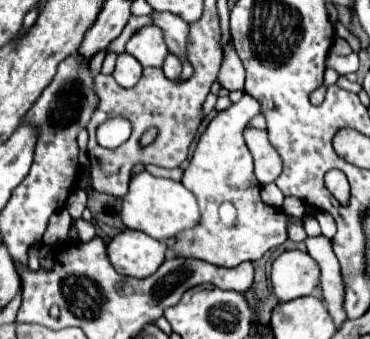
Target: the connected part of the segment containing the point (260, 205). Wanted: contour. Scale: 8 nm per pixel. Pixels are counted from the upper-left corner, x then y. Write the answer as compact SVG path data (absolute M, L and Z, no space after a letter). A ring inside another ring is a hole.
M245 93L239 103L217 113L201 135L193 159L185 169L181 183L197 197L201 207L199 223L195 229L187 229L187 249L191 259L201 259L217 267L237 267L243 261L257 261L269 249L287 241L289 223L303 223L305 217L315 217L313 211L307 211L307 215L297 219L261 201L261 185L253 175L253 157L243 139L243 129L259 109L259 103ZM220 212L229 213L232 221L228 225L223 225Z

